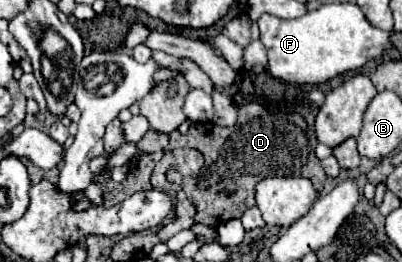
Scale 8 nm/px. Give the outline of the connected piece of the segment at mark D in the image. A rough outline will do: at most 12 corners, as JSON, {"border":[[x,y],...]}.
{"border":[[241,107],[233,127],[191,123],[205,157],[187,197],[203,225],[255,205],[267,175],[325,171],[299,113]]}

